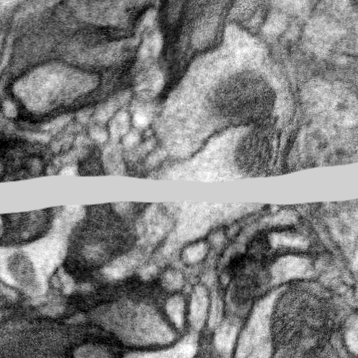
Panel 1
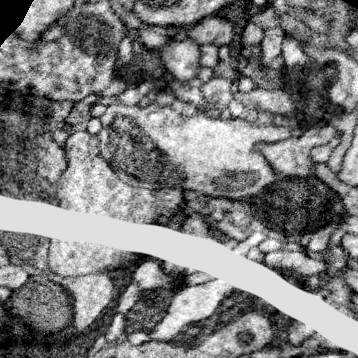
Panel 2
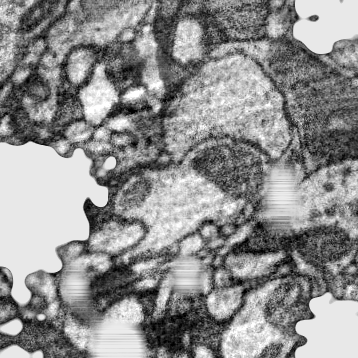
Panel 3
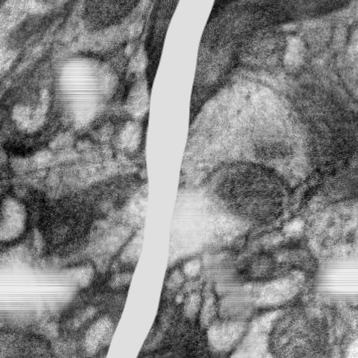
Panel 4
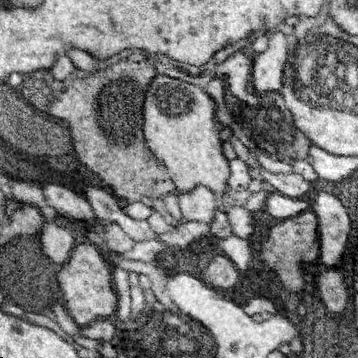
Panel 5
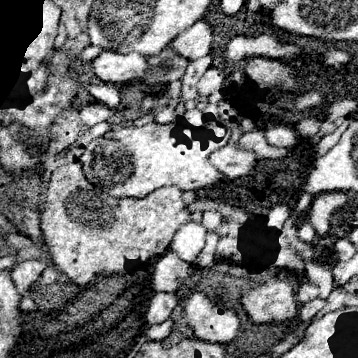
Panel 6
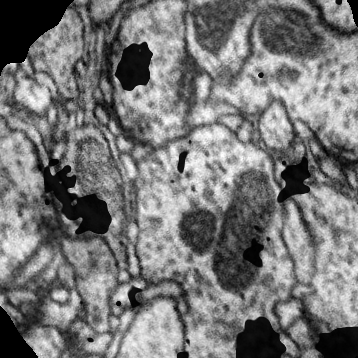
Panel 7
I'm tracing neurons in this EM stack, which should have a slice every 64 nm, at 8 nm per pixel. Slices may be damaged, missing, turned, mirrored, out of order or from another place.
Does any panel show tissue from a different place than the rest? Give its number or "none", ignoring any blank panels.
7

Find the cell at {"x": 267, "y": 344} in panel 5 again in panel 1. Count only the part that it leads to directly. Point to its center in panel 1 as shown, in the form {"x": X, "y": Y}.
{"x": 25, "y": 266}

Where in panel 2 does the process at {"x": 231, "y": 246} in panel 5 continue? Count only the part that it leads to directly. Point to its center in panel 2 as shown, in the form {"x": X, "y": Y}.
{"x": 321, "y": 153}

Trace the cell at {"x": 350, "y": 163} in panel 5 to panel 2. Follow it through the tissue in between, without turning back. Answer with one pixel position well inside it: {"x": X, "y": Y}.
{"x": 218, "y": 28}

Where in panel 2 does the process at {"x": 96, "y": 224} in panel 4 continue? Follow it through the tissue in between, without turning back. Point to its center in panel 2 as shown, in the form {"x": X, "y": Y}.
{"x": 289, "y": 157}

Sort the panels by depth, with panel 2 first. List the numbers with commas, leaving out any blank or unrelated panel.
2, 3, 4, 6, 1, 5

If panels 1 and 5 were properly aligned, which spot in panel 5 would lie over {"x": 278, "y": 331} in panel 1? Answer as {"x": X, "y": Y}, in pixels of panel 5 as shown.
{"x": 330, "y": 103}

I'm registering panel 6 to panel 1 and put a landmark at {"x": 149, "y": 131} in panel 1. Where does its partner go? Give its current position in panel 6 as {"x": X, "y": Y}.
{"x": 193, "y": 217}

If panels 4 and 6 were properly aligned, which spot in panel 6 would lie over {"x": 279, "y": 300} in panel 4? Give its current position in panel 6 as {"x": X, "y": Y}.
{"x": 129, "y": 57}

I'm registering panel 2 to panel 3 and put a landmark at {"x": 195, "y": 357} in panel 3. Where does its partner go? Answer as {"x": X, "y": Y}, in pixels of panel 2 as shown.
{"x": 268, "y": 0}

